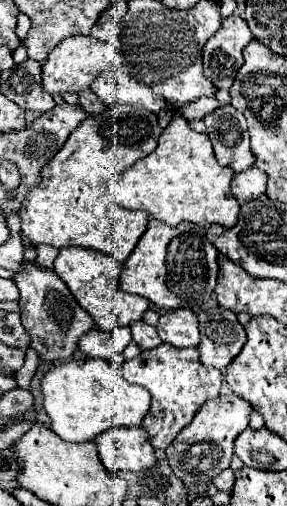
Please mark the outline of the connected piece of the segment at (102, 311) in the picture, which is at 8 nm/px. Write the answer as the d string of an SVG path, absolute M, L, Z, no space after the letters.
M64 247L58 251L58 257L54 261L54 273L68 285L80 307L90 313L100 331L112 331L116 327L132 325L140 321L144 311L150 307L146 299L120 291L118 283L123 263L124 261L116 263L112 255L84 247Z

